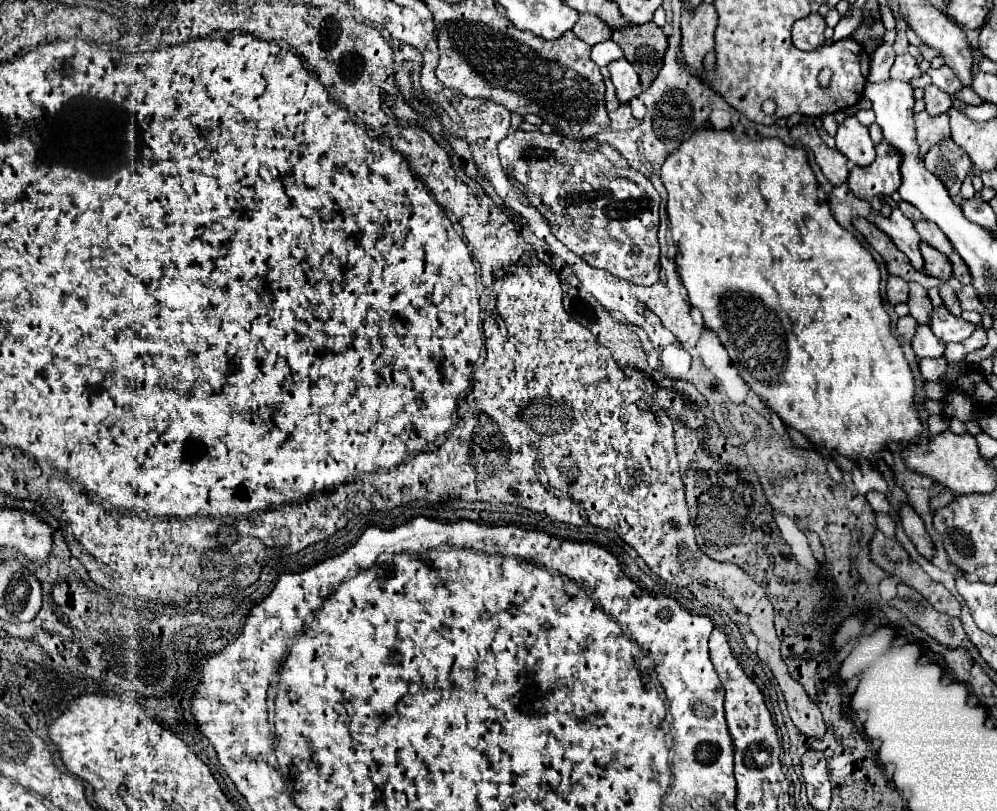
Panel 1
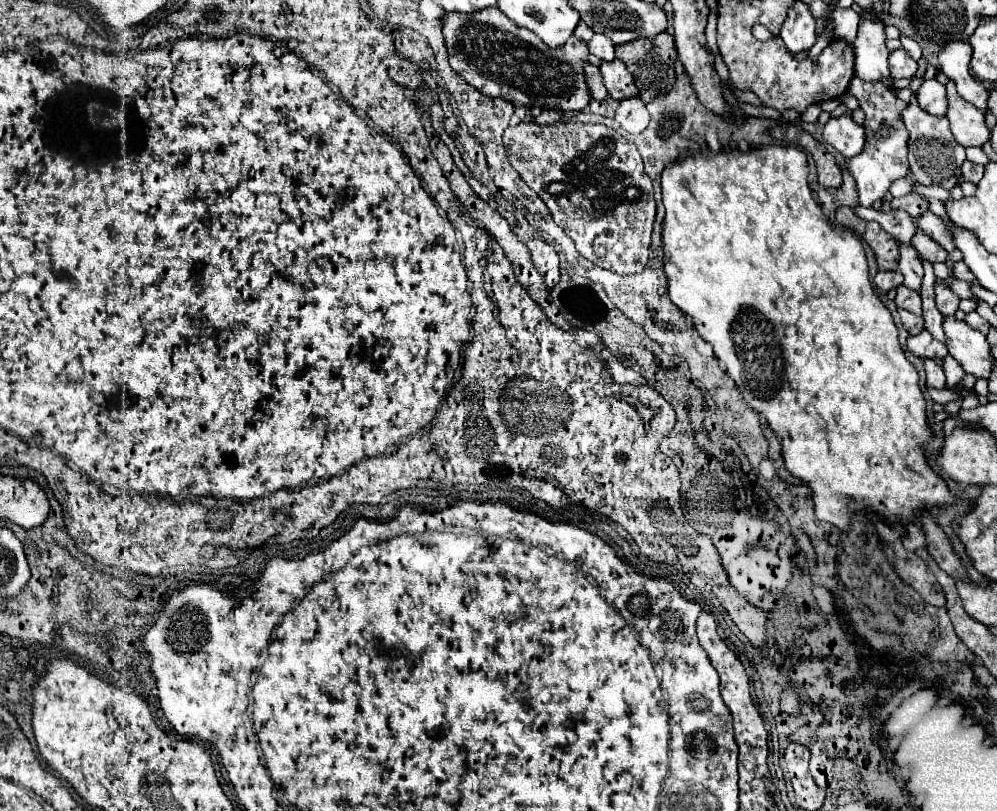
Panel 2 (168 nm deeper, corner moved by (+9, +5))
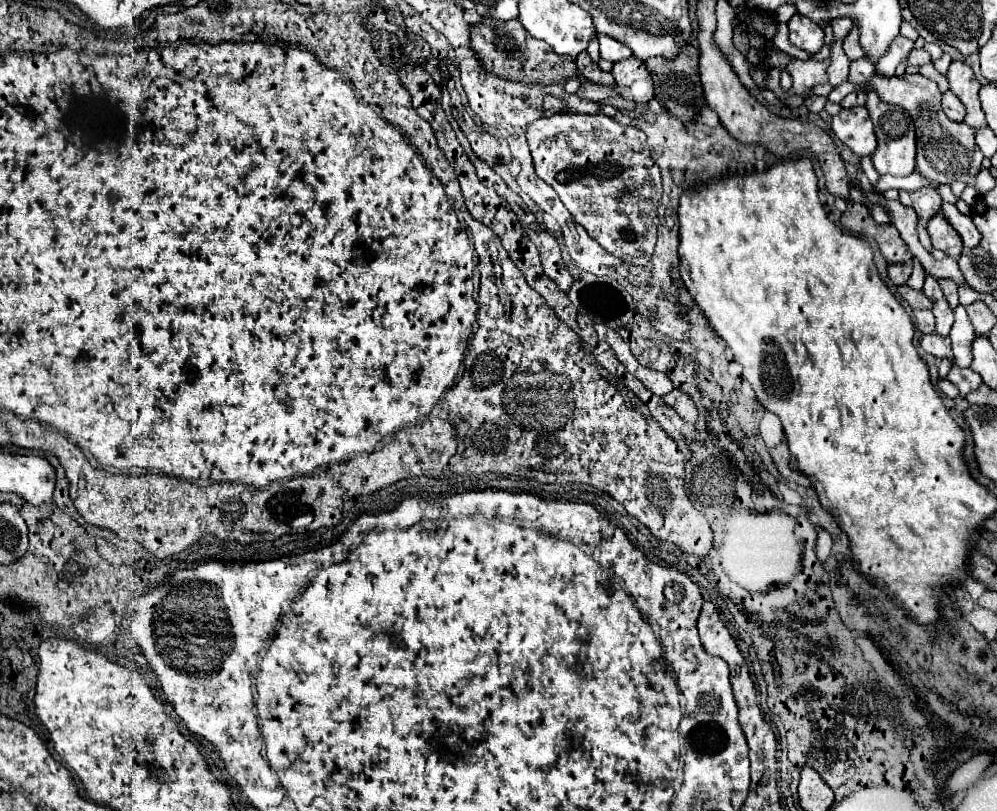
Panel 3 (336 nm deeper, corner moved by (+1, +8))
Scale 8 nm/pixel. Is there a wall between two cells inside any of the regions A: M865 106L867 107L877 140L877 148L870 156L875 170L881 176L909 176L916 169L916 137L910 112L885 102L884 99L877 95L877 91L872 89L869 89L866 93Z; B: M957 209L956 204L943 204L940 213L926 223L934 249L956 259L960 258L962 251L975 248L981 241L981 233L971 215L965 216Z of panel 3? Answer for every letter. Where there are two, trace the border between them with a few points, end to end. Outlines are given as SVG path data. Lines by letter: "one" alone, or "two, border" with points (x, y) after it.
A: one
B: two, border (940, 213), (956, 232), (964, 249)

